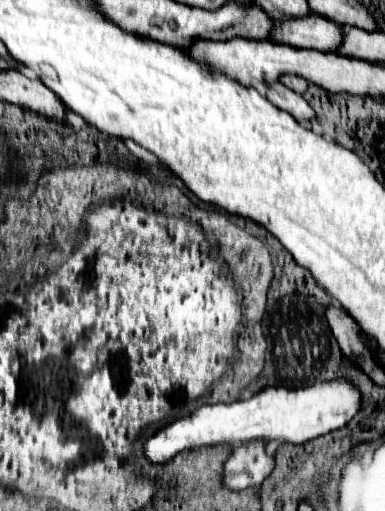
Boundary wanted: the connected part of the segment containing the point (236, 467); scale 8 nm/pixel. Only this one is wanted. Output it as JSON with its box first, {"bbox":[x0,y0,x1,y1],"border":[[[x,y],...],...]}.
{"bbox":[222,445,274,491],"border":[[[248,445],[248,449],[230,449],[230,455],[222,467],[222,485],[228,491],[258,489],[262,481],[272,473],[272,467],[274,467],[274,457],[266,451],[266,445]]]}

